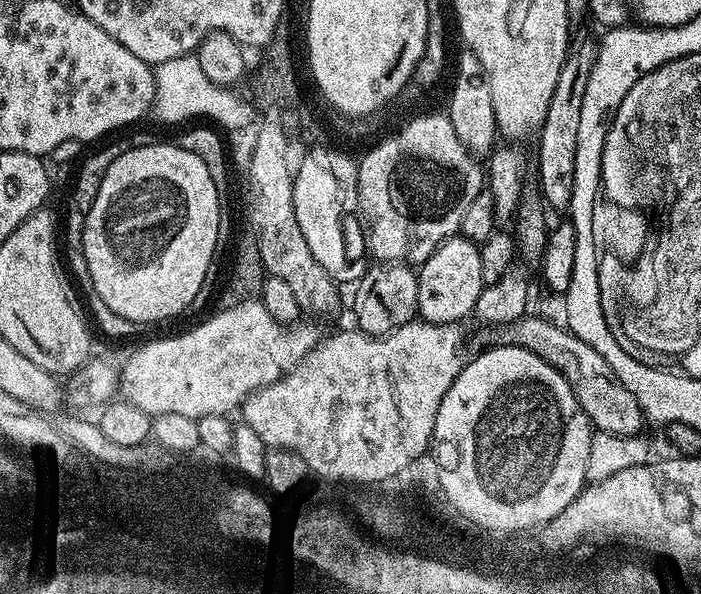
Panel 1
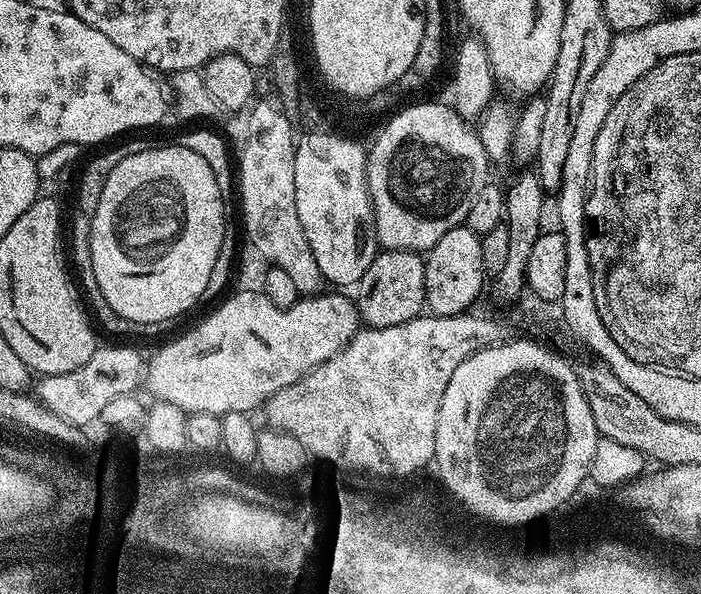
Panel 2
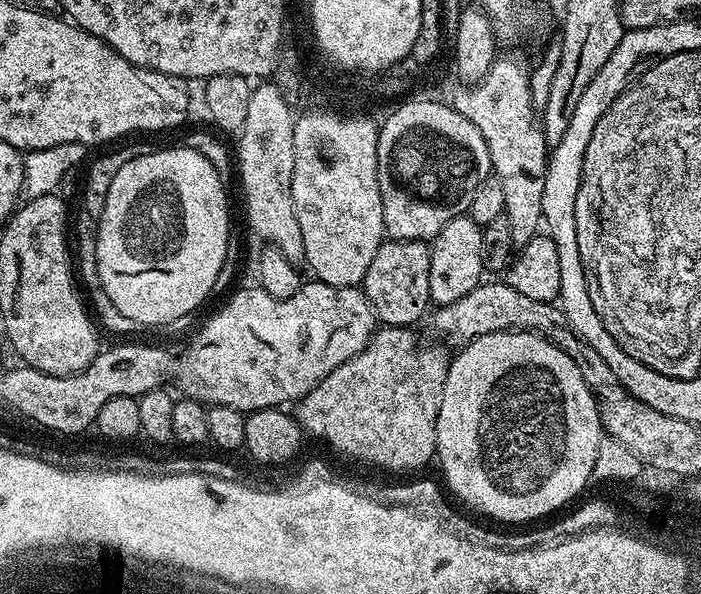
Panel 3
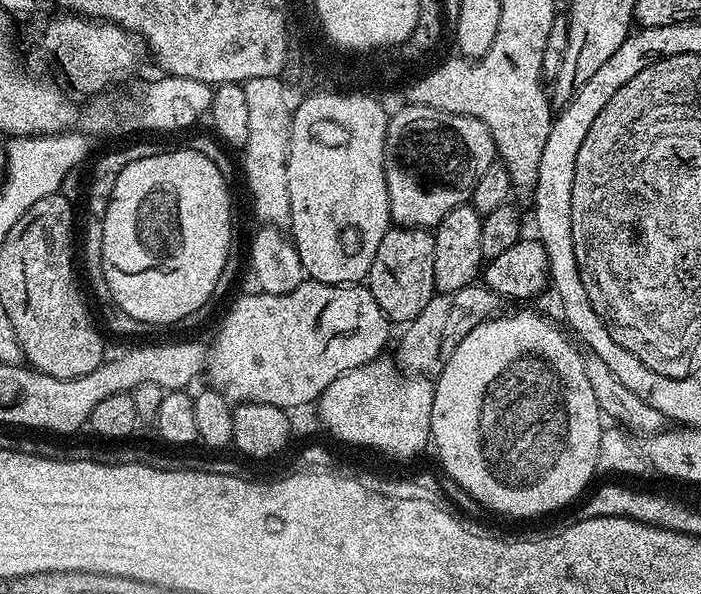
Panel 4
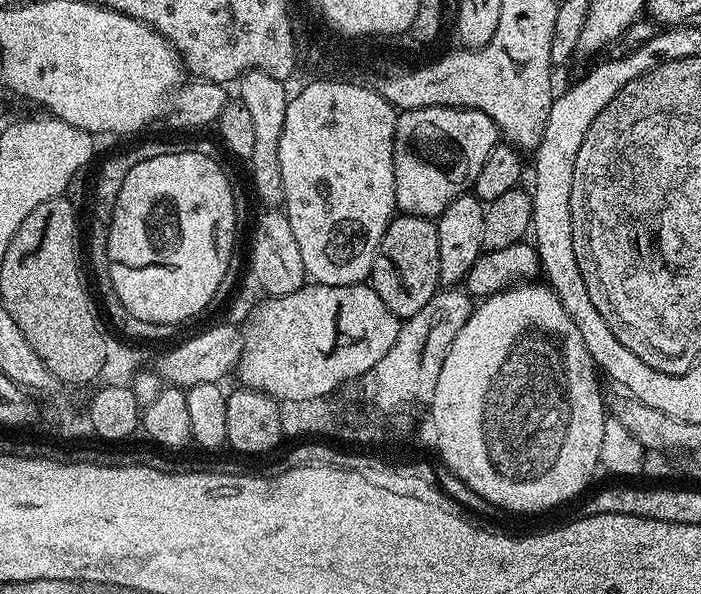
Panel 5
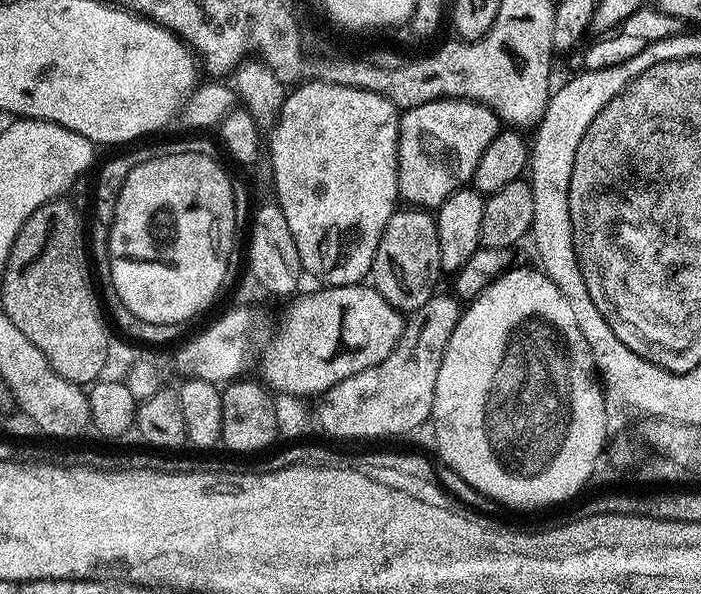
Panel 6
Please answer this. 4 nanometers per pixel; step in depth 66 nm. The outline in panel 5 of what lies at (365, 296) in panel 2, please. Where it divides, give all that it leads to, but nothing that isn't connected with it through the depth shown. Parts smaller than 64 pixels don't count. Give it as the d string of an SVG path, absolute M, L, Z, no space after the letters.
M397 215L389 224L376 251L370 286L395 315L407 318L418 314L441 287L438 274L438 230L427 216Z

